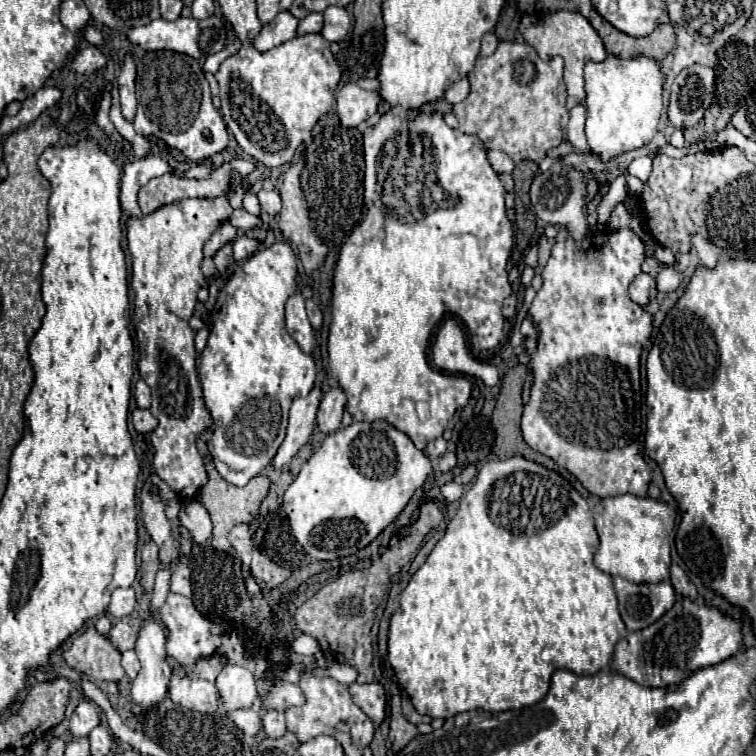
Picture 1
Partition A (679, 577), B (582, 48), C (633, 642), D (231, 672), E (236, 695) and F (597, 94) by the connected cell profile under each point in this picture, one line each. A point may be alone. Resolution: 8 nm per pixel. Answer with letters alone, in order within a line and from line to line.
A
B
C
D E
F

